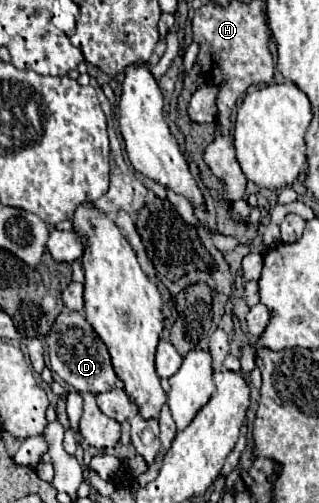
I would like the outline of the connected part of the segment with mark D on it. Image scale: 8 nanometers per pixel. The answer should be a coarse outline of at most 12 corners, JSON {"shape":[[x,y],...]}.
{"shape":[[82,313],[46,335],[50,369],[78,393],[118,385],[108,349]]}

